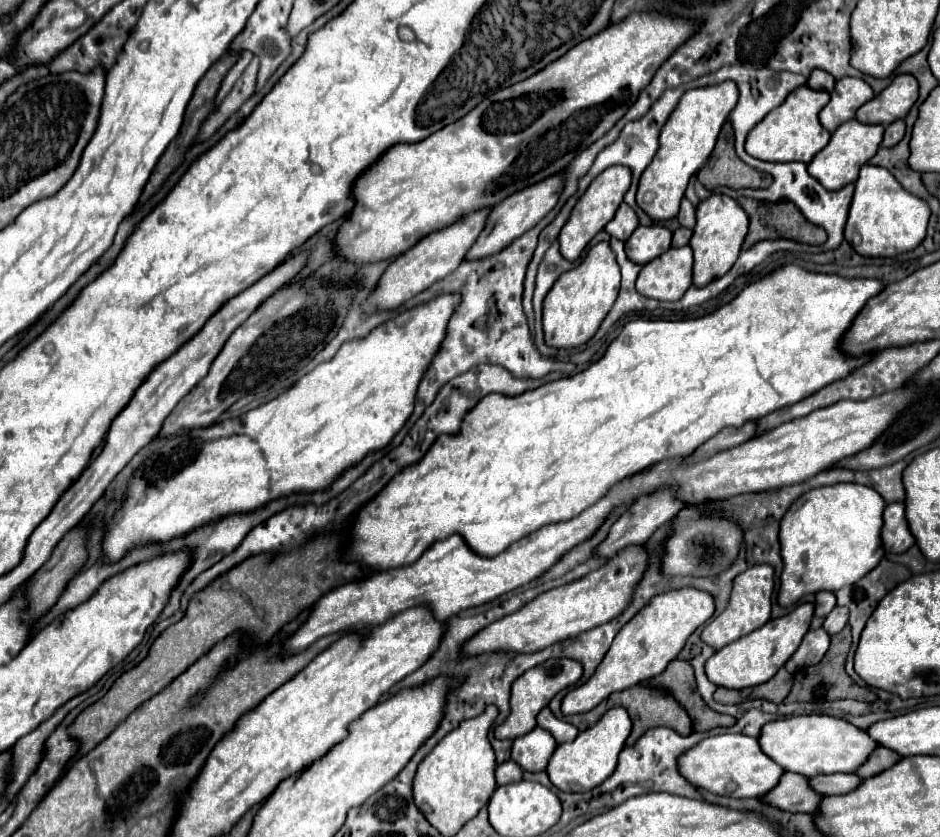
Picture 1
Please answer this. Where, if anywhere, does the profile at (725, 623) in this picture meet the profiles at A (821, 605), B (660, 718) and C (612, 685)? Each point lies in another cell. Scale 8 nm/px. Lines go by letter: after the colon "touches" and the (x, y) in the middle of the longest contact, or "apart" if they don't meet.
A: apart
B: apart
C: touches (706, 622)

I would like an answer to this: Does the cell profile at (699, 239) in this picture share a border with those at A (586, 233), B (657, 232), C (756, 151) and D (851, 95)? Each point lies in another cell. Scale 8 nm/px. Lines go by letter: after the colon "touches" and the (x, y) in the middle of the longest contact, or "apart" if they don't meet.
A: apart
B: apart
C: apart
D: apart

